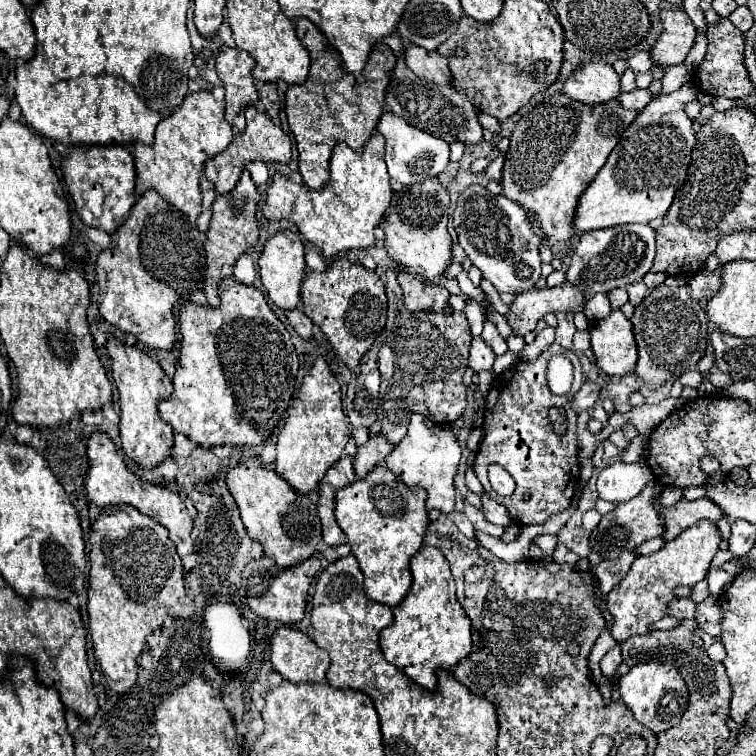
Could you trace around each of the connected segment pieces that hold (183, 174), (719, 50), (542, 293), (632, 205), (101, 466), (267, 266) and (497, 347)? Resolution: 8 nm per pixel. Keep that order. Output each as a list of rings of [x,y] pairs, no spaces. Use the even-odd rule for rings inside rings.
[[[209,91],[191,93],[179,105],[179,109],[163,119],[155,131],[155,143],[145,147],[135,143],[135,169],[137,169],[137,195],[145,191],[157,191],[167,203],[183,211],[191,223],[197,221],[201,213],[201,189],[199,177],[203,173],[205,161],[219,155],[233,141],[233,131],[223,117],[225,101],[217,101]]]
[[[719,19],[717,25],[709,25],[709,51],[701,67],[695,71],[693,83],[705,93],[723,95],[729,99],[755,95],[755,87],[743,65],[743,33],[729,19]]]
[[[565,281],[559,287],[533,289],[517,295],[513,305],[509,307],[507,321],[515,333],[527,335],[535,329],[537,321],[547,313],[579,313],[585,311],[585,291],[573,287],[573,283]]]
[[[687,81],[681,89],[651,99],[635,117],[621,135],[617,147],[611,151],[605,167],[579,199],[575,211],[575,229],[579,233],[627,223],[649,223],[669,211],[677,189],[687,179],[687,167],[697,139],[693,121],[687,117],[683,107],[685,103],[695,101],[697,95],[697,87]]]
[[[93,433],[87,445],[87,455],[89,455],[89,473],[87,473],[87,481],[85,481],[85,489],[89,499],[99,507],[105,509],[109,505],[133,505],[135,509],[139,509],[141,513],[153,517],[155,521],[159,521],[171,535],[171,541],[177,547],[179,557],[187,557],[195,551],[195,543],[191,539],[191,529],[193,529],[193,521],[187,515],[187,509],[183,505],[183,501],[179,499],[177,493],[159,487],[159,485],[143,485],[145,481],[139,481],[125,465],[123,457],[117,453],[115,445],[111,443],[111,439],[105,433]]]
[[[281,231],[275,237],[271,237],[259,257],[259,267],[261,267],[261,283],[267,289],[267,297],[273,301],[273,305],[277,305],[283,311],[291,311],[291,309],[299,307],[301,283],[307,275],[305,251],[303,251],[303,243],[301,243],[299,235],[293,231]]]
[[[485,315],[485,321],[483,321],[483,333],[481,333],[481,337],[483,337],[483,341],[493,349],[495,355],[507,353],[507,343],[505,343],[505,339],[497,333],[497,327],[493,325],[493,321],[491,321],[487,315]]]

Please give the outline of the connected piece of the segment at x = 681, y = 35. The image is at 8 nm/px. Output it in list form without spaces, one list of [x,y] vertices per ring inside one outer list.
[[[681,9],[663,11],[661,19],[665,29],[655,43],[655,49],[651,49],[651,59],[665,73],[669,67],[685,61],[689,49],[695,43],[697,31],[687,13]]]

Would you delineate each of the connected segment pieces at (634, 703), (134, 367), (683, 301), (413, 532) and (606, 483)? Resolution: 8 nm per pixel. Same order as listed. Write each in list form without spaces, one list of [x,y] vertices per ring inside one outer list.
[[[639,663],[631,667],[631,671],[617,681],[617,689],[621,693],[621,701],[629,707],[633,717],[643,723],[647,729],[653,729],[653,733],[667,731],[679,723],[687,709],[687,685],[679,671],[671,665],[663,663]]]
[[[111,339],[107,343],[107,355],[111,357],[111,373],[119,391],[119,403],[121,403],[121,443],[123,451],[129,459],[133,459],[141,469],[149,471],[153,467],[159,467],[165,459],[171,457],[173,447],[173,429],[159,417],[157,405],[165,399],[169,399],[173,391],[171,379],[165,375],[161,365],[153,361],[147,353],[141,349],[129,347],[117,339]]]
[[[655,287],[637,307],[631,317],[635,341],[639,345],[639,361],[635,373],[649,387],[659,387],[665,381],[675,381],[683,371],[703,357],[707,347],[707,315],[703,307],[689,295],[689,287],[669,289]]]
[[[383,465],[375,467],[365,479],[357,479],[353,485],[337,491],[335,517],[337,517],[339,527],[347,535],[351,553],[357,557],[363,569],[363,575],[365,575],[363,585],[365,585],[365,593],[369,595],[369,599],[383,603],[387,607],[397,607],[409,593],[411,583],[413,583],[409,561],[423,547],[425,531],[429,527],[429,515],[427,515],[425,501],[427,501],[427,495],[421,487],[407,487],[405,483],[401,483],[401,479],[397,479],[397,475],[393,475],[393,471],[389,471]]]
[[[617,461],[601,469],[597,477],[597,493],[605,501],[621,503],[639,495],[649,481],[653,481],[653,473],[645,463]]]

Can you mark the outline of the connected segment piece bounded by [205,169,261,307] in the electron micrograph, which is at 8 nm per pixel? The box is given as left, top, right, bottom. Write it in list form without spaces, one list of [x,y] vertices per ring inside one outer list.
[[[243,169],[243,175],[233,191],[227,195],[219,195],[213,203],[213,219],[211,227],[207,231],[205,241],[205,253],[207,253],[207,279],[205,279],[205,297],[211,307],[219,307],[219,283],[225,277],[233,275],[233,267],[237,259],[247,251],[247,245],[257,245],[259,241],[259,227],[257,227],[257,203],[261,201],[261,195],[257,193],[255,183],[251,181],[251,175],[247,169]]]

